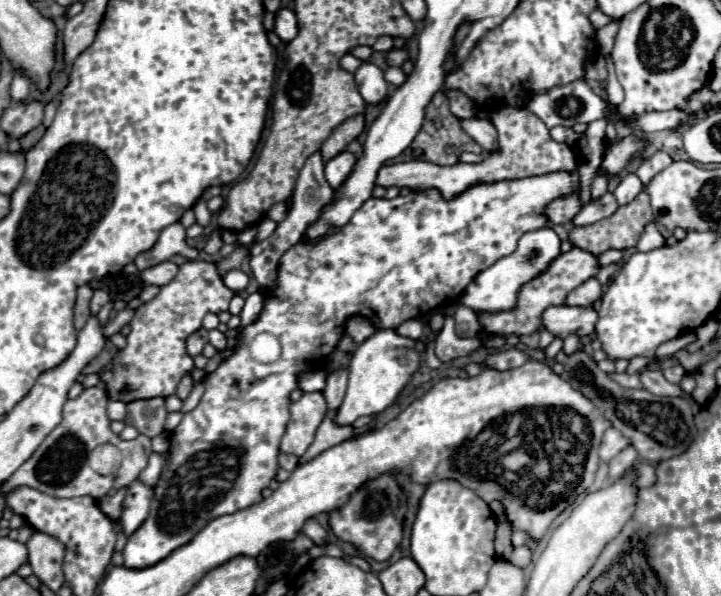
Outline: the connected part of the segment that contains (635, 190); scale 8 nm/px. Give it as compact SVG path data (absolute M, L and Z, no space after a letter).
M626 174L620 180L618 188L614 190L614 196L616 196L618 204L628 204L628 202L632 202L642 192L642 188L644 186L642 186L642 182L640 182L640 178L636 174Z

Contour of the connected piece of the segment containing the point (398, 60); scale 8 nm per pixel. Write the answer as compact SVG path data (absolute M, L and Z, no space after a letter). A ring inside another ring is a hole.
M390 50L388 54L386 54L386 64L388 66L402 66L402 62L404 60L408 60L408 52L406 50Z

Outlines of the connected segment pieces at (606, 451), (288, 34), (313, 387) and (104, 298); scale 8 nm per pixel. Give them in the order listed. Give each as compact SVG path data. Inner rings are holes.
M608 428L604 432L602 444L600 444L600 462L608 464L620 450L624 450L628 446L628 440L624 440L624 436L620 436L620 432L616 432L616 428Z
M284 8L284 10L278 10L276 12L276 28L274 32L278 34L278 38L282 42L290 42L298 36L298 22L296 22L296 16L292 10Z
M306 370L298 378L298 388L302 392L316 392L322 390L326 384L326 370Z
M94 290L92 302L90 302L90 312L92 312L92 316L96 316L98 310L100 310L104 304L108 304L108 302L110 302L108 292L104 292L104 290Z

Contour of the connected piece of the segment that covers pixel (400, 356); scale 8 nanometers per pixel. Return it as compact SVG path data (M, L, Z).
M376 330L368 340L364 340L350 358L350 378L346 396L336 410L334 424L352 426L360 416L374 416L384 412L394 404L400 390L408 384L410 376L418 368L416 344L410 338L398 336L394 330Z

